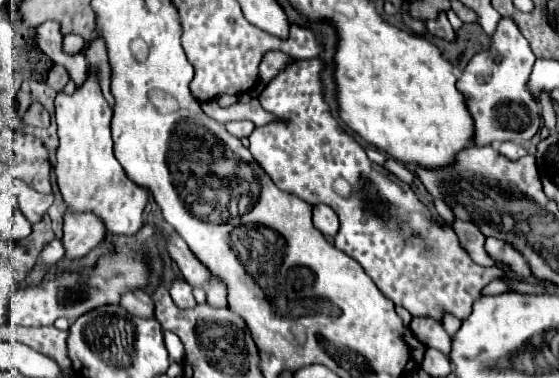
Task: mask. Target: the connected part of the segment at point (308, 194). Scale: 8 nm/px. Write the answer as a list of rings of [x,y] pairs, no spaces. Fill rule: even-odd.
[[[319,59],[293,61],[285,69],[281,69],[277,77],[273,77],[261,91],[258,97],[261,107],[267,113],[275,115],[277,121],[255,127],[249,135],[249,151],[253,159],[273,179],[273,183],[281,187],[281,191],[293,193],[307,203],[325,203],[337,213],[341,231],[337,231],[335,235],[335,247],[355,259],[387,299],[391,299],[395,305],[405,307],[413,317],[427,315],[433,319],[441,319],[441,315],[449,311],[455,317],[465,319],[471,313],[471,303],[481,297],[481,289],[497,275],[503,275],[505,269],[499,265],[475,265],[469,255],[459,247],[453,229],[439,225],[431,217],[429,209],[419,203],[409,185],[401,183],[397,177],[391,177],[383,167],[371,163],[363,147],[343,129],[337,129],[337,119],[331,115],[329,105],[323,101],[319,81],[321,67],[323,65]],[[337,179],[345,179],[351,185],[349,197],[343,199],[333,191],[333,183]]]

